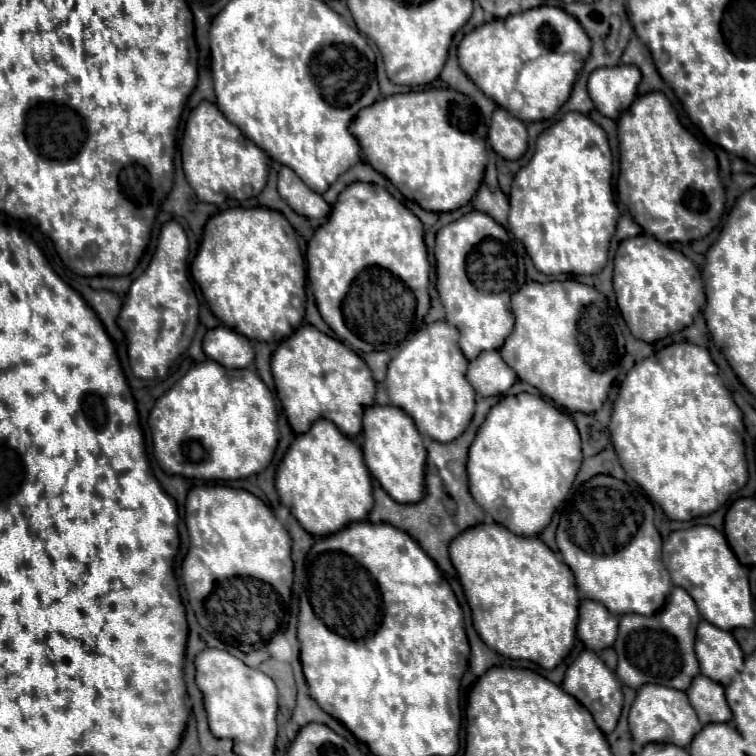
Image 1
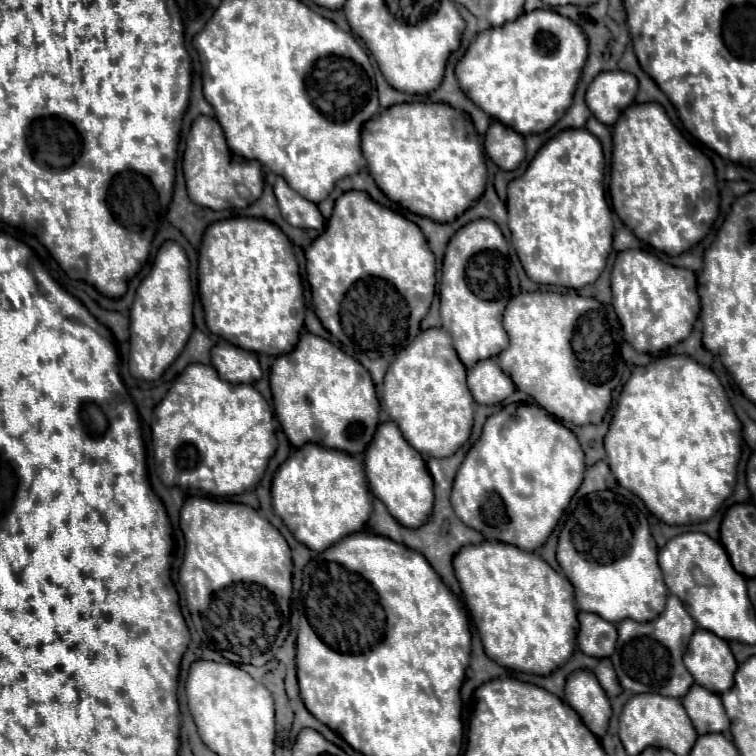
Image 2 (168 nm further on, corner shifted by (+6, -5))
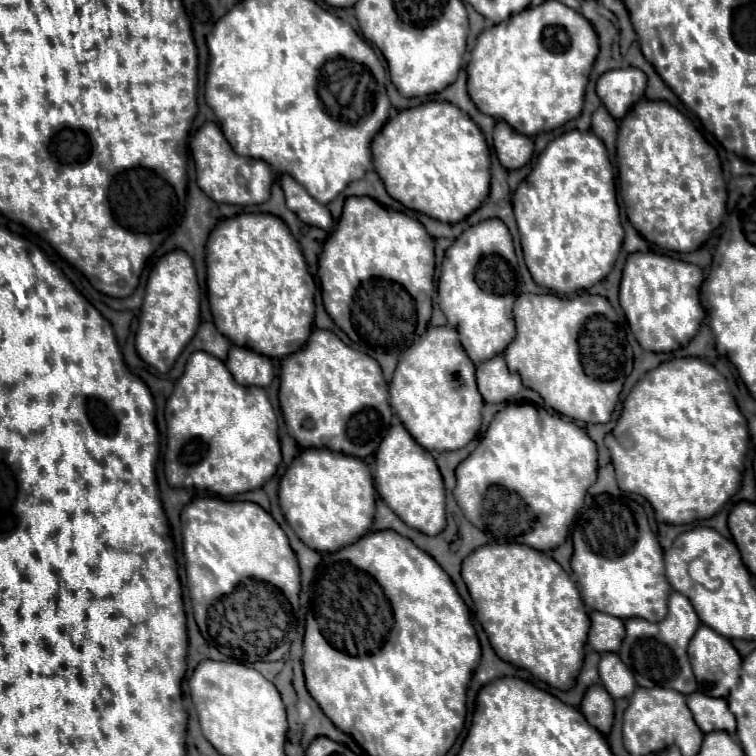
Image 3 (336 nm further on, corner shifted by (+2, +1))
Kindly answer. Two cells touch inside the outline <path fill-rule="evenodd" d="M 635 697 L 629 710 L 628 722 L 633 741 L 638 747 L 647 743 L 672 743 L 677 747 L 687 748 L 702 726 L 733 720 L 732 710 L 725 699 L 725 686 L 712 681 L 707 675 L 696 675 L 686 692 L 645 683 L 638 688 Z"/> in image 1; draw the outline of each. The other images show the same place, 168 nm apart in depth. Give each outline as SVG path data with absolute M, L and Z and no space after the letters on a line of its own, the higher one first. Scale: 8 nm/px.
M696 675L686 693L703 726L733 720L732 710L725 699L725 686L712 681L707 675Z
M645 683L637 690L631 704L628 722L636 746L643 747L647 743L672 743L677 747L687 748L696 732L701 731L702 723L684 691L664 687L653 683Z

